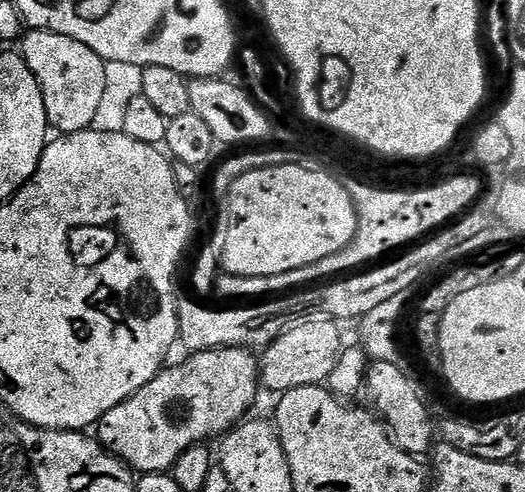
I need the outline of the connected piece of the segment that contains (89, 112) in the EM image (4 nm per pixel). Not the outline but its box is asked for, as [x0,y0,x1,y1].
[21,29,107,134]

